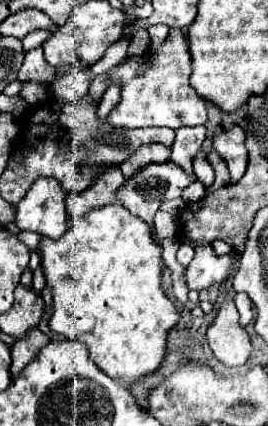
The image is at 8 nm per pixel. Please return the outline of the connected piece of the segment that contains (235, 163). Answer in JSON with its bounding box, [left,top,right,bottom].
[213,126,247,182]

